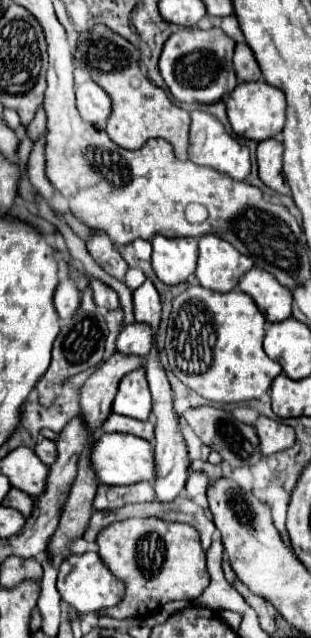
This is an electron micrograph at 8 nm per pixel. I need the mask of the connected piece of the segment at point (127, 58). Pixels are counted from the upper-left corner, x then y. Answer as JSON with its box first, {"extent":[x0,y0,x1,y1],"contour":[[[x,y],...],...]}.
{"extent":[76,26,190,160],"contour":[[[96,26],[92,32],[84,32],[78,38],[76,48],[78,64],[92,76],[92,80],[102,86],[112,98],[112,114],[108,118],[106,134],[124,150],[138,150],[150,138],[164,138],[174,146],[174,152],[180,160],[188,160],[188,130],[190,130],[190,114],[172,104],[166,92],[154,86],[140,70],[140,54],[130,42],[122,36],[106,30],[106,26]]]}

